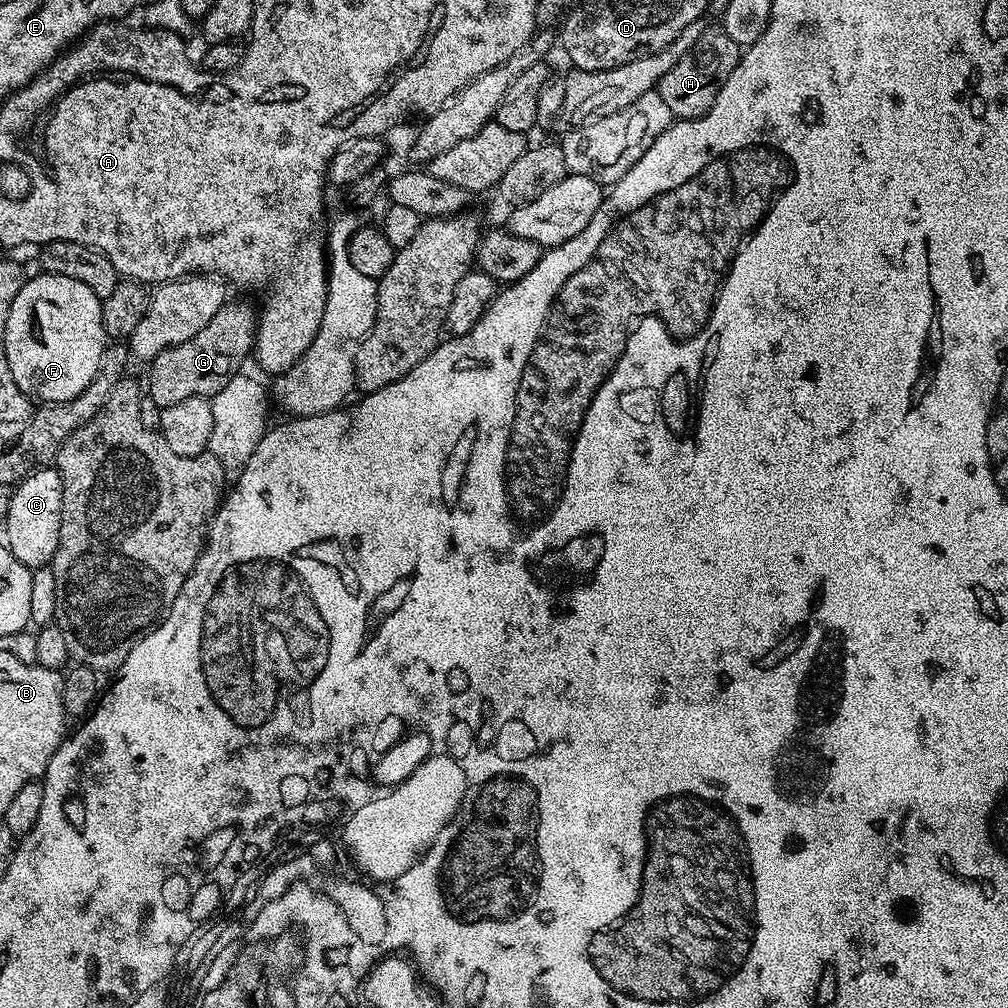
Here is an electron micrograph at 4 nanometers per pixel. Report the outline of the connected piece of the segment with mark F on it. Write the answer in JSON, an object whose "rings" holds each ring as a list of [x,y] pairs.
{"rings":[[[43,274],[33,280],[25,280],[22,290],[18,290],[18,298],[14,298],[10,306],[2,347],[6,350],[6,362],[18,390],[22,390],[29,400],[40,404],[66,402],[70,398],[78,398],[78,394],[90,386],[106,347],[101,303],[90,286],[82,286],[82,282],[74,282],[74,278]]]}

